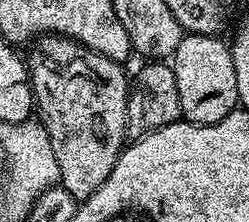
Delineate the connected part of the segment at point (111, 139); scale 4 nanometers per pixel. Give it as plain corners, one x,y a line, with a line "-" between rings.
49,34
39,37
31,45
32,53
27,53
26,67
32,81
32,98
35,111
40,112
44,123
46,143
54,150
54,158
60,171
59,183
77,202
83,202
97,192
106,182
110,170
114,170
116,160
125,147
128,131
128,93
130,76
124,73
125,65
118,60
98,54
85,44
78,44
69,36

